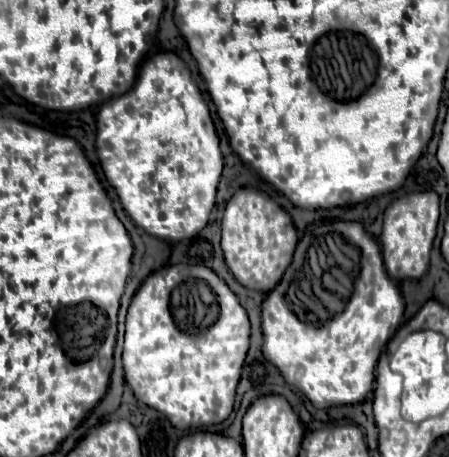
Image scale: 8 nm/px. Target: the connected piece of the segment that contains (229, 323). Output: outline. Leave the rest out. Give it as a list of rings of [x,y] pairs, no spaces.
[[[175,264],[153,272],[133,296],[125,328],[123,370],[139,402],[161,412],[179,430],[229,418],[251,328],[245,308],[213,270]]]

